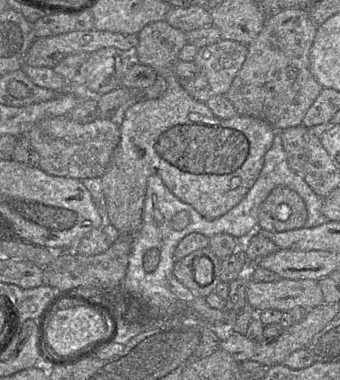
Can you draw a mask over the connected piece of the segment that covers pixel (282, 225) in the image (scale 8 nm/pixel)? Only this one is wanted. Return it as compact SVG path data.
M285 186L275 187L261 204L257 228L283 232L303 228L307 209L303 199Z

